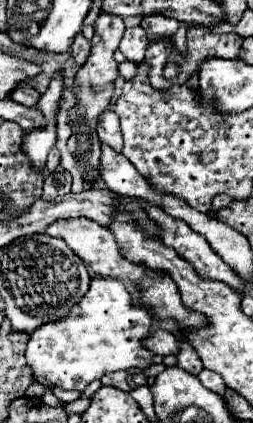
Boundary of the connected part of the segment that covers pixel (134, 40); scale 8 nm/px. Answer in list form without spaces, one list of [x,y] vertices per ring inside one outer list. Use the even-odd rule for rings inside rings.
[[[134,27],[134,29],[126,29],[122,41],[120,41],[120,51],[124,53],[124,57],[128,61],[134,63],[142,63],[144,61],[144,51],[146,51],[146,31],[142,27]]]

